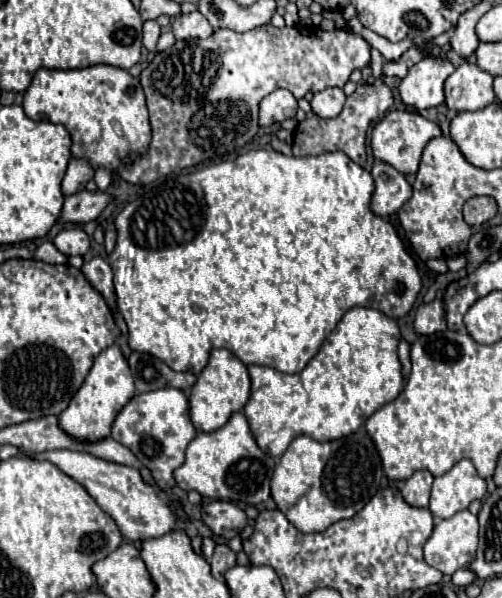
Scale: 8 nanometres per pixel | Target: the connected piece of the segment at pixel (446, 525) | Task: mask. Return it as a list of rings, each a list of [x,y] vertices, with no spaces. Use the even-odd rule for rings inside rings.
[[[467,509],[455,513],[451,519],[435,521],[433,533],[423,545],[425,561],[441,573],[453,575],[475,557],[477,531],[477,517]]]

